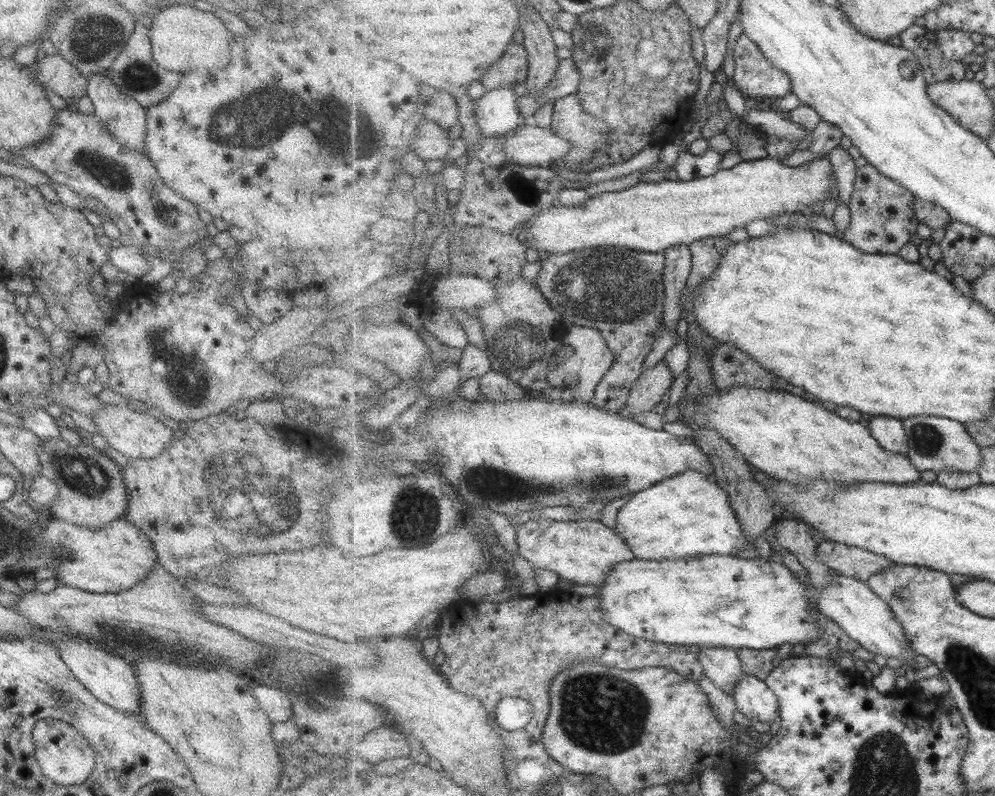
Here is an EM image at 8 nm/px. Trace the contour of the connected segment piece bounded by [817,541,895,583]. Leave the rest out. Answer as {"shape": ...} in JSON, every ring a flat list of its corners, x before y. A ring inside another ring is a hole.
{"shape":[[839,542,820,543,817,557,838,574,848,575,866,583,873,574,895,565,891,559,883,555]]}

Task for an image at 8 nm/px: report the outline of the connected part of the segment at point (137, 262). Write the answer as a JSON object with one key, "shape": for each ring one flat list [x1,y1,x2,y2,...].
{"shape":[[112,244,107,248,109,262,117,271,127,273,136,279,147,274,151,266,147,260,139,253,139,246]]}

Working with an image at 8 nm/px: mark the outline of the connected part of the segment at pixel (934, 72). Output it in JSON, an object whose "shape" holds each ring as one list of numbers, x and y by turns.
{"shape":[[914,25,901,33,900,38,901,46,918,56,929,84,949,80,962,81,967,78,967,70,961,62,944,60,935,32,930,32,923,26]]}

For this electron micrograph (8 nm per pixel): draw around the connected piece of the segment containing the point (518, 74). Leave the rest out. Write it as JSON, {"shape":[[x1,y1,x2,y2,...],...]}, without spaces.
{"shape":[[512,41,505,55,489,69,480,82,485,90,499,90,505,86,515,88,517,84,527,82,529,69,526,47]]}

